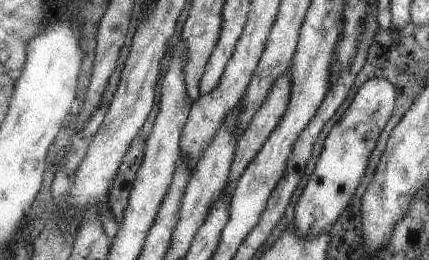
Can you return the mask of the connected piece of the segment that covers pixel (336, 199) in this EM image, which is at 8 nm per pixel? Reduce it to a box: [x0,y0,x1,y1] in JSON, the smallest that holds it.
[293,76,395,237]

